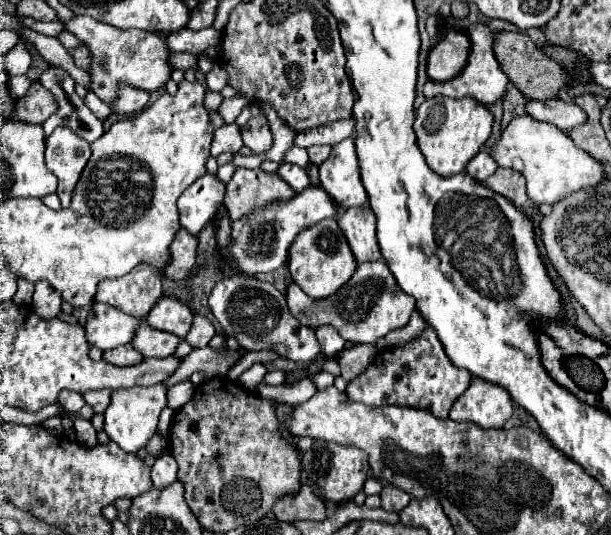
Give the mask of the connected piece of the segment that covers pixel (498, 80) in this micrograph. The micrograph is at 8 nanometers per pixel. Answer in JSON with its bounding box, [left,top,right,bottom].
[424,25,508,105]

